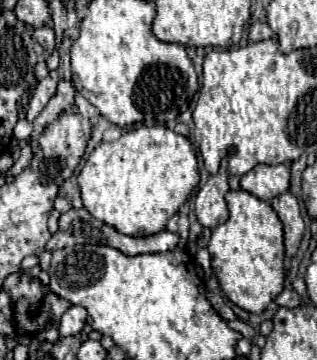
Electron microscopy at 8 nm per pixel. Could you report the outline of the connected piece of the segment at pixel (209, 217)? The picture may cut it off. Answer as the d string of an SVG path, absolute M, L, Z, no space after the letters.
M222 163L220 171L216 175L210 175L206 185L196 195L194 211L202 227L214 229L216 225L228 219L228 207L224 201L226 191L228 191L228 169L226 163Z

